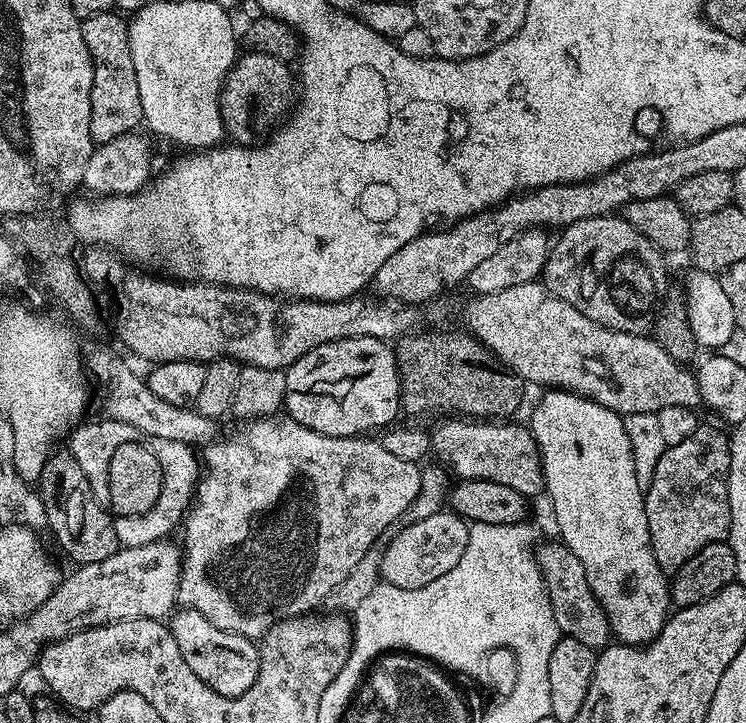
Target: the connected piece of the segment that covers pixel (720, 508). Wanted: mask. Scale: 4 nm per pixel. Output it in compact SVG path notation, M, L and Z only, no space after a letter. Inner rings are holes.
M701 423L690 438L665 447L662 458L654 470L654 478L644 494L646 522L650 526L650 542L654 558L666 574L676 572L702 546L719 540L727 541L730 530L730 498L728 497L728 471L730 470L730 436L720 428Z

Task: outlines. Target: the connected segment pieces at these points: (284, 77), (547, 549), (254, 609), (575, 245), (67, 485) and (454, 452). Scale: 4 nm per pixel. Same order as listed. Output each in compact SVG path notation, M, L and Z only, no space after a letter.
M261 52L245 53L228 71L228 79L220 92L220 109L225 133L241 146L256 146L289 115L298 96L298 84L293 69L291 72L285 61Z
M558 540L541 546L539 545L536 550L537 560L546 582L547 593L550 594L554 620L561 635L584 642L593 650L605 647L612 636L609 620L601 604L594 598L593 591L590 590L589 579L586 578L586 570L581 559L575 557L574 552Z
M277 414L263 418L252 418L247 421L245 428L232 432L229 436L221 435L213 439L202 452L202 475L194 489L194 499L187 509L188 517L184 520L184 536L182 541L183 563L180 566L180 585L177 588L178 600L183 607L198 610L218 630L230 630L234 634L242 634L246 638L259 641L278 622L289 620L295 616L304 616L313 613L320 603L331 597L334 589L362 562L362 554L370 550L379 540L380 535L391 524L395 525L400 515L407 510L410 502L418 498L420 493L420 464L405 462L390 450L384 448L379 439L364 440L363 435L358 436L327 436L321 432L310 430L302 426L291 416Z
M620 214L582 218L582 222L574 222L557 236L560 237L557 240L555 237L542 273L542 283L548 291L562 298L562 302L570 302L574 310L582 310L586 318L607 328L636 334L653 327L657 309L669 288L668 268L664 265L665 253L655 248L650 238L634 230L634 226L630 226L630 222L626 222Z
M71 451L55 452L49 455L38 479L38 488L42 493L48 519L47 527L52 528L61 550L73 560L73 565L102 562L121 547L112 525L113 513L110 514L104 509L107 507L88 484L82 466L72 457Z
M448 418L445 424L431 429L431 455L453 477L461 480L481 480L482 482L502 482L502 486L510 486L510 490L518 490L526 498L541 495L544 492L544 468L540 464L541 454L536 449L536 440L531 431L516 422L473 422L468 418Z

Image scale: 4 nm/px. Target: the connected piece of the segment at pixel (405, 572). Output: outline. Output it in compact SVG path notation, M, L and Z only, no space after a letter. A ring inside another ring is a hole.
M441 510L438 514L430 514L430 518L422 518L422 522L414 522L410 526L400 528L397 536L389 544L383 545L381 581L398 586L402 590L418 590L422 586L430 586L434 578L450 574L450 570L458 566L458 558L462 558L462 553L466 551L469 527L469 521L462 519L455 512Z

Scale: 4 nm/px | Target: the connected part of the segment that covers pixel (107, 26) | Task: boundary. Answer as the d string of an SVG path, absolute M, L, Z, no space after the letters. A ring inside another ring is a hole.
M115 11L94 14L83 20L80 26L82 38L92 55L90 134L93 145L96 146L125 136L128 132L136 132L144 118L138 74L134 72L134 58L130 54L129 21L123 15L120 15L121 17L116 15L120 14Z

